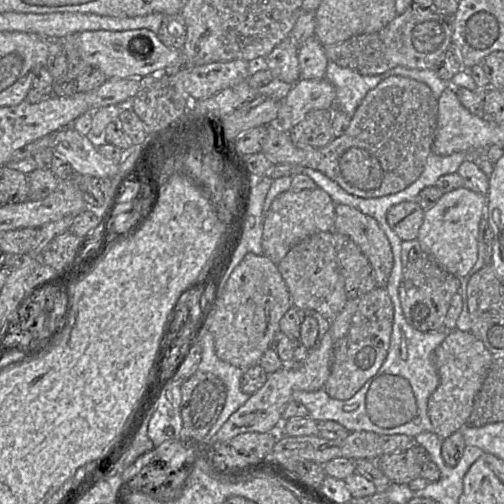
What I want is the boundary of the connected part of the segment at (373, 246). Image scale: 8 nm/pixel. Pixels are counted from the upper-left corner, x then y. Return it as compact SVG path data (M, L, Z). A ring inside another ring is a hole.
M336 204L334 232L352 239L371 264L376 287L386 288L394 259L390 242L378 222L351 206Z

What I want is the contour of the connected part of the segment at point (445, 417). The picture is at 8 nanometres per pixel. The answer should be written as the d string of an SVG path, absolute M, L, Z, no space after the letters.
M453 329L434 350L434 365L439 376L439 385L428 400L427 413L432 424L432 432L442 440L467 425L474 400L493 360L494 356L479 339L472 333L459 329Z

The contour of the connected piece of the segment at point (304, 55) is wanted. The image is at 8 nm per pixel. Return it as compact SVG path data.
M316 37L308 39L298 48L300 78L315 80L326 78L328 59L323 45Z

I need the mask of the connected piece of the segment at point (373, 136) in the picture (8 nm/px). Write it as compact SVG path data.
M391 76L370 90L346 132L323 148L299 148L275 123L266 126L262 151L274 164L296 164L317 170L346 192L360 198L395 194L415 182L432 153L438 122L438 99L430 87L414 79Z

